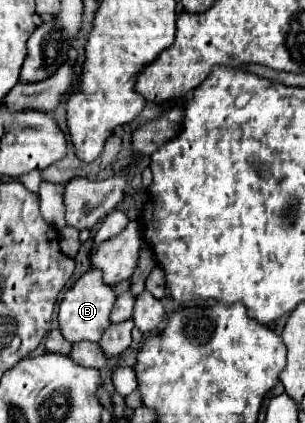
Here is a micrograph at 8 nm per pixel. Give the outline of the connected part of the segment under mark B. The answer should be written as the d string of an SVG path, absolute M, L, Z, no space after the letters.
M97 268L85 272L63 296L63 302L59 306L59 328L65 336L65 340L69 342L97 342L103 332L111 326L111 310L115 306L115 290L113 286L103 282L103 272L99 272Z

